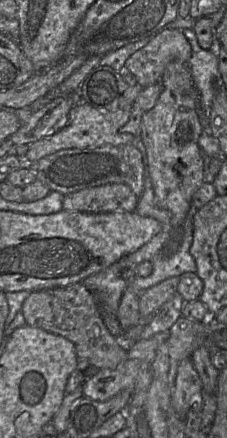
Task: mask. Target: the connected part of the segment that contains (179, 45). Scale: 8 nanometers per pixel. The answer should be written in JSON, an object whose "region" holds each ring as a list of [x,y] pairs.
{"region":[[[162,29],[143,48],[134,52],[122,69],[130,72],[143,89],[160,83],[165,67],[172,61],[189,63],[192,48],[187,38],[179,29]]]}

